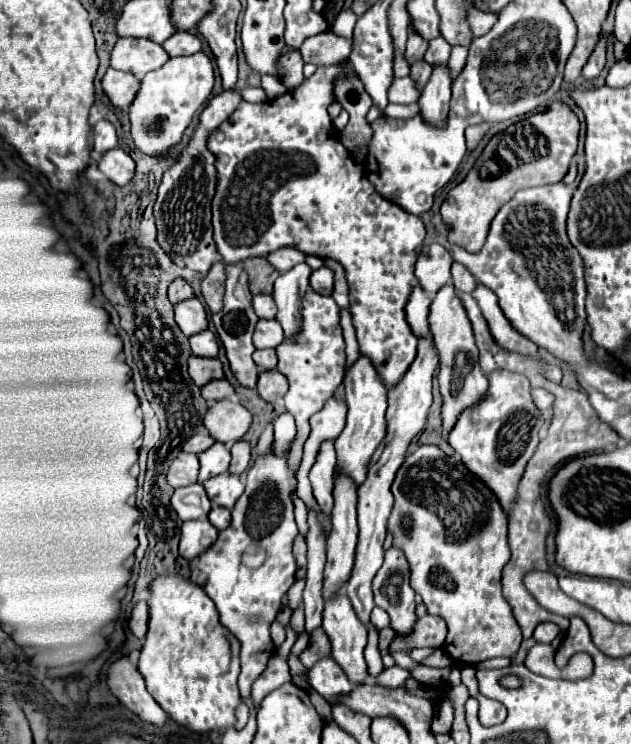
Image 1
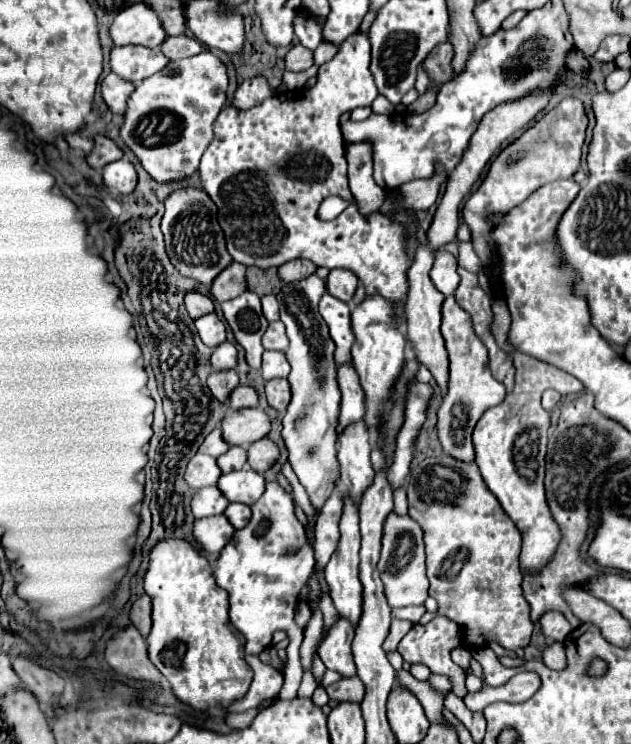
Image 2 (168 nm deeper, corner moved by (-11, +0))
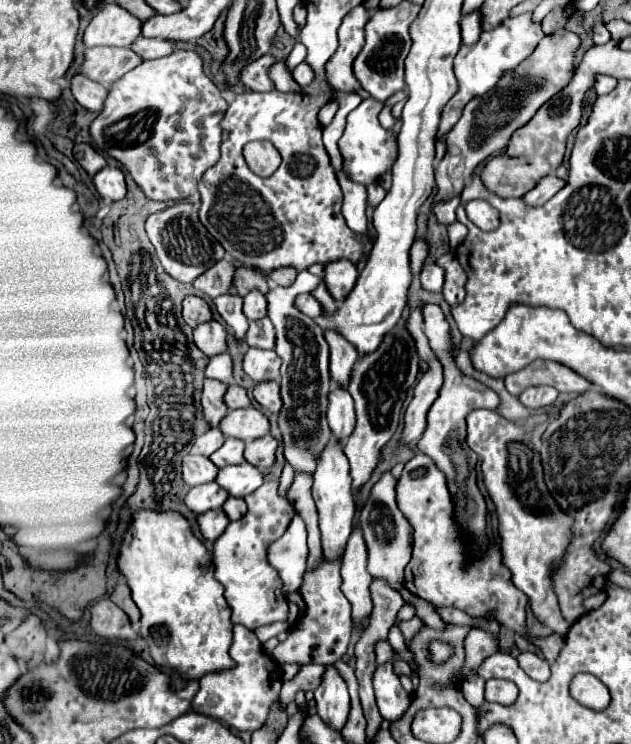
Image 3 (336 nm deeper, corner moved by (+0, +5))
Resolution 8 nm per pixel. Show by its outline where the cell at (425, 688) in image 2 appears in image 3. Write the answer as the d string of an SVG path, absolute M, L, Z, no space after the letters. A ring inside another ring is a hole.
M398 623L394 624L392 628L390 628L390 632L388 634L388 641L391 644L392 648L396 651L396 654L402 658L404 662L408 662L408 666L412 668L412 674L418 678L418 670L416 670L416 662L414 662L414 658L411 652L409 652L405 645L404 637L400 632L400 629L397 627Z

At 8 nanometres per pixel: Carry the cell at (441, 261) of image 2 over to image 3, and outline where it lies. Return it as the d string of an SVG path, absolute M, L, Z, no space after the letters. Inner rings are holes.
M426 262L420 274L420 282L424 290L440 292L444 286L444 270L436 262Z

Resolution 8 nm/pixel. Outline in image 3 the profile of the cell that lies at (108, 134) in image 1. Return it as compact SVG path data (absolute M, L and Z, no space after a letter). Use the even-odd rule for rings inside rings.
M86 142L74 146L74 158L90 176L94 176L98 170L102 170L106 166L104 154Z

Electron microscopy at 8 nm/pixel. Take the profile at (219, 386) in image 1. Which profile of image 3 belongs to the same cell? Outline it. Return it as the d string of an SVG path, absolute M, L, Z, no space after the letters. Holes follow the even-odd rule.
M230 386L228 392L226 392L226 396L224 396L224 402L230 406L230 410L250 406L250 400L248 400L246 390L240 388L240 386Z

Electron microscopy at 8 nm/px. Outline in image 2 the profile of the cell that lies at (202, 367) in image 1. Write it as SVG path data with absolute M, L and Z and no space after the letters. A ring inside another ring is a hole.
M221 371L221 373L211 373L207 379L207 387L215 399L221 403L227 403L231 391L239 385L239 377L235 371Z

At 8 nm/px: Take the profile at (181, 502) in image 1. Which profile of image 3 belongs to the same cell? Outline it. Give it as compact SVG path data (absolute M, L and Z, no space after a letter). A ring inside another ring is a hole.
M208 482L208 484L200 484L200 486L190 488L184 502L192 512L202 514L206 510L222 508L226 498L228 498L228 492L224 488L220 488L216 482Z

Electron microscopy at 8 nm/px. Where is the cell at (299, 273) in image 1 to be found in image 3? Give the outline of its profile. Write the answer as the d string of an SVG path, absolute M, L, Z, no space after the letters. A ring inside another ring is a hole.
M308 270L298 272L298 278L292 286L274 286L268 290L268 318L276 328L276 354L282 358L282 410L278 414L278 428L284 440L284 458L298 472L312 476L316 472L316 462L328 446L332 432L326 422L328 394L332 390L330 370L328 370L328 344L324 340L324 330L306 314L296 310L296 294L312 292L320 284L318 276L312 276Z

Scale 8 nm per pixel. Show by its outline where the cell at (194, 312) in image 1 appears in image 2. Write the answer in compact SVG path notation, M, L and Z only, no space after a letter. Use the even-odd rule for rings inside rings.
M215 313L203 315L203 319L197 319L197 321L195 321L195 327L197 327L197 331L199 331L201 341L203 341L207 347L211 347L211 349L215 349L215 347L219 347L221 343L227 341L225 325L223 325L223 321L221 321Z

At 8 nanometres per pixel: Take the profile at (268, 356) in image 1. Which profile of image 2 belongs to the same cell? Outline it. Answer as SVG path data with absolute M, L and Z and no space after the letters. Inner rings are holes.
M265 351L263 353L261 373L263 373L265 381L271 381L275 377L287 377L289 375L289 363L285 359L285 353L281 353L281 351Z

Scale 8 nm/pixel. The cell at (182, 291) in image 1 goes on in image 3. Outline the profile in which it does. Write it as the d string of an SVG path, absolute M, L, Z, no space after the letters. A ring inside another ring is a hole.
M188 296L182 302L182 318L186 320L186 324L190 328L194 328L194 326L198 326L202 322L208 322L212 318L212 312L210 312L208 304L202 298Z

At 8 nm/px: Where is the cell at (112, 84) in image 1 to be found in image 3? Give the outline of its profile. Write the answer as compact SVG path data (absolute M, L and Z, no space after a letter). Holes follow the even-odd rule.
M76 74L76 76L72 78L72 94L74 94L74 98L76 98L86 110L100 112L102 106L104 106L104 98L108 96L108 90L106 90L102 84L92 82L88 76Z

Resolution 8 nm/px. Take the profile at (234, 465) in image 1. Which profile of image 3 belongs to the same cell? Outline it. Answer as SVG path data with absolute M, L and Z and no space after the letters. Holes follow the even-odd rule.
M266 434L266 436L256 438L256 440L252 440L252 442L246 444L244 458L252 466L256 466L258 470L264 470L264 468L270 468L274 464L274 452L276 452L276 448L278 448L278 442L270 434Z

